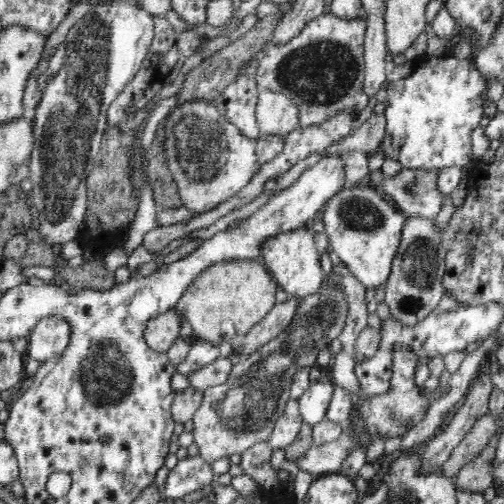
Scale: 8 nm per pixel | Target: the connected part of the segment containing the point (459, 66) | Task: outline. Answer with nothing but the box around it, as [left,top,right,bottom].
[380,51,488,171]

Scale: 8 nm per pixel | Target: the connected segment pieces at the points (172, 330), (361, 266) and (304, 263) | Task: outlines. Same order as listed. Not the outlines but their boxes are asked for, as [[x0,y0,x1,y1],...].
[[144,308,184,354],[323,187,408,289],[260,228,325,299]]

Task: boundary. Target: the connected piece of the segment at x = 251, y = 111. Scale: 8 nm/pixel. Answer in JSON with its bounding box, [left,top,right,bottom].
[214,75,260,138]

